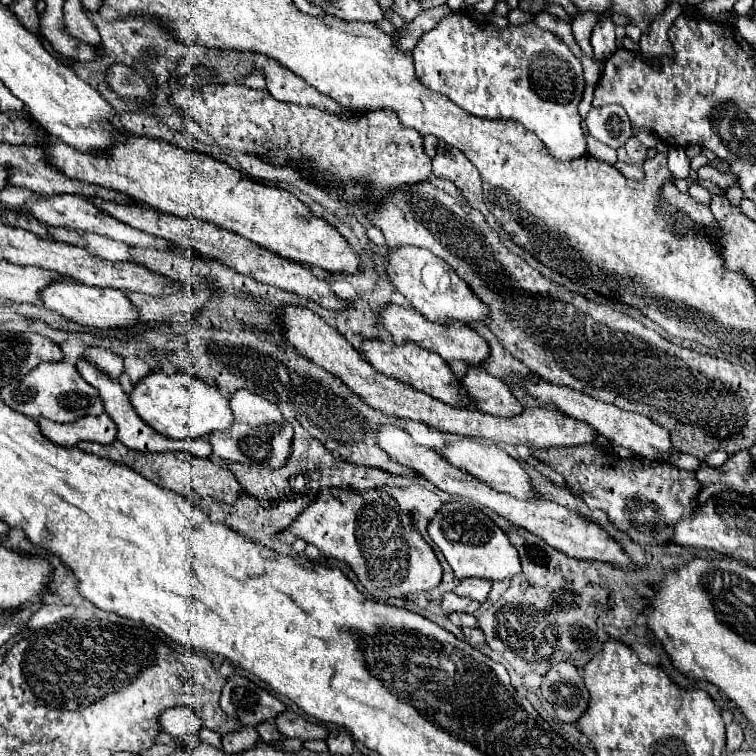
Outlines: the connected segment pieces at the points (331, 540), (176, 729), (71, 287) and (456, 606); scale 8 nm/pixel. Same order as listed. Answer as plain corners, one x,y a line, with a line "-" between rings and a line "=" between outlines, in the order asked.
322,488
314,496
314,500
302,510
302,514
288,526
288,530
294,536
306,540
308,544
314,544
326,556
346,562
372,598
380,598
380,600
406,598
408,594
432,590
442,580
442,566
434,550
420,536
410,514
402,512
398,502
382,490
352,492
352,490
342,490
342,488
=
174,706
160,714
158,726
162,732
170,734
172,738
182,738
186,734
196,734
202,728
202,722
188,706
=
56,282
42,290
40,300
48,310
80,324
80,326
92,326
98,330
110,330
110,328
132,328
138,324
138,308
130,302
130,298
114,288
96,288
86,286
78,282
=
444,592
442,602
440,602
440,608
446,614
450,614
450,612
468,612
468,614
472,614
478,606
480,604
476,600
472,600
472,598
460,598
454,592

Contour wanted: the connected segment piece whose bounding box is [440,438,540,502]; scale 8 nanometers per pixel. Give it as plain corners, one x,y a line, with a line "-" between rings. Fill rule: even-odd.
462,438
462,440
450,442
450,446
440,450
440,454
454,466
480,478
484,484
488,484
490,488
494,488
498,492
506,492
506,494
512,494
512,496
516,496
520,500
528,500
528,502
536,502
540,498
540,494
534,490
534,482
532,482
532,476
528,474
528,470
516,458
512,458
510,454
506,454
502,448
498,448
494,444
480,444
476,440

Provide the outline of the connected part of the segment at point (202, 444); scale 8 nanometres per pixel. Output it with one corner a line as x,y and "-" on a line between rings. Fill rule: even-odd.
78,356
76,360
76,368
78,372
82,374
82,378
96,386
100,390
100,396
104,398
104,408
106,408
106,414
110,418
114,418
116,426
118,426
118,440
124,442
124,446
132,448
132,450
140,450
140,452
168,452
168,450
186,450
194,456
200,456
200,458
208,458
212,454
212,446
208,440
204,438
190,438
190,440
172,440
172,438
164,438
162,434
158,434
152,426
148,426
138,414
136,410
132,408
130,400
128,400
128,394
124,392
124,388
120,386
118,380
112,380
108,374
104,374
102,370
98,370
92,362
88,362
84,356

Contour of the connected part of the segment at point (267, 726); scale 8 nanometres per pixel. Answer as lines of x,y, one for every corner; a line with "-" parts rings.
268,720
268,722
260,724
260,726
256,726
256,730
258,730
258,734
260,734
260,738
262,738
264,742
272,742
272,740
282,738
282,734
276,730
274,720

